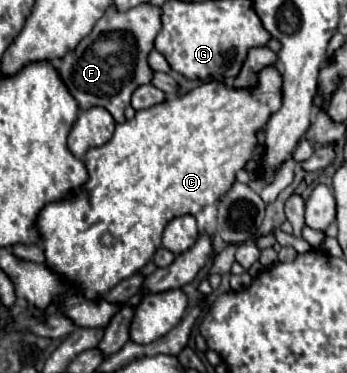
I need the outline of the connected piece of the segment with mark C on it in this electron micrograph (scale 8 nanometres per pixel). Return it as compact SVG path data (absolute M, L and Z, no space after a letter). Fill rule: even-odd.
M266 66L258 72L256 88L228 88L224 82L206 82L190 90L182 98L166 100L146 110L138 110L132 120L116 124L110 142L86 152L88 182L70 200L46 204L38 216L48 264L66 280L78 284L86 298L96 298L112 290L124 278L136 274L160 246L164 226L182 214L198 214L204 206L220 200L234 184L236 174L252 156L256 136L266 126L268 118L282 104L284 78L276 66ZM110 232L116 242L102 246L100 238Z

